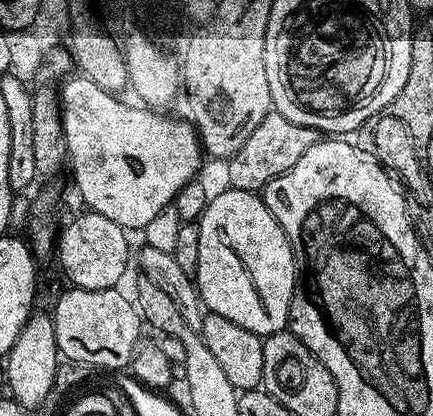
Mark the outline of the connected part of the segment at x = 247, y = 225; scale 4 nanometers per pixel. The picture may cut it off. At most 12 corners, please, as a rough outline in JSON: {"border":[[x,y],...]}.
{"border":[[225,188],[199,219],[204,309],[289,325],[297,261],[264,197]]}

